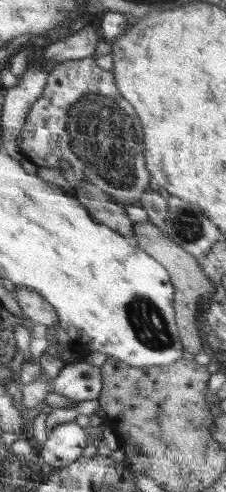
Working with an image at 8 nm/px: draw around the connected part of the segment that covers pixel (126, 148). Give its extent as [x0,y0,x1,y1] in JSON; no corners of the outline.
[20,57,152,208]

